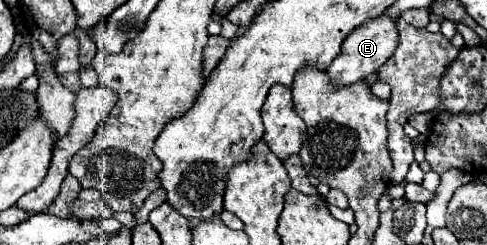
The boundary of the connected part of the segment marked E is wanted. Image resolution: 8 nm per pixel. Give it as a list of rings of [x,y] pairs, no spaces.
[[[378,16],[372,20],[366,20],[362,26],[358,26],[342,44],[342,52],[336,56],[336,60],[330,64],[328,74],[334,84],[344,86],[358,80],[364,80],[374,70],[382,68],[384,62],[394,54],[398,46],[398,28],[390,16]]]

